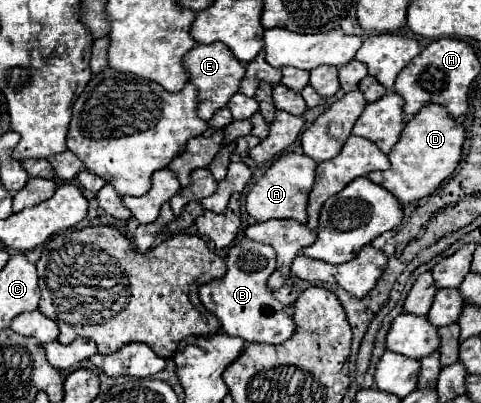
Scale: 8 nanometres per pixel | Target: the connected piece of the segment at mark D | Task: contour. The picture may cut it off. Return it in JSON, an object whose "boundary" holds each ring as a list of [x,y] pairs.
{"boundary":[[[426,105],[404,125],[398,143],[388,153],[390,169],[372,171],[366,177],[388,189],[400,203],[418,201],[434,193],[434,189],[448,175],[452,175],[462,155],[464,137],[464,127],[456,119],[446,115],[446,109],[442,105]]]}

